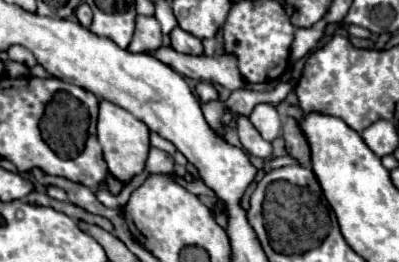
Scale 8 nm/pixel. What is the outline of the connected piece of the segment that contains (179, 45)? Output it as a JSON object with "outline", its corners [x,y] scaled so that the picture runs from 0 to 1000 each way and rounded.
{"outline":[[[449,99],[429,115],[429,183],[459,206],[479,206],[479,214],[499,214],[509,198],[509,168],[499,145],[489,145],[484,130],[454,115]]]}

